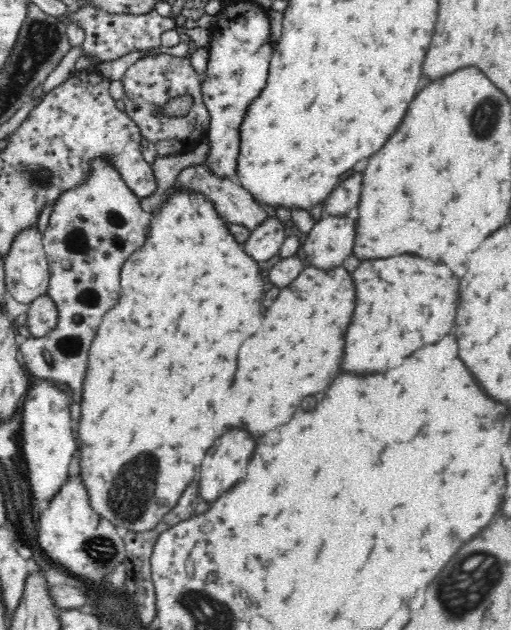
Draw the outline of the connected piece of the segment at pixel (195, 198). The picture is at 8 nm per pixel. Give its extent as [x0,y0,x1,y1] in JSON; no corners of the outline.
[77,191,264,533]

